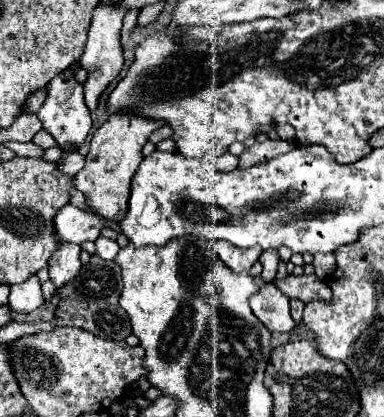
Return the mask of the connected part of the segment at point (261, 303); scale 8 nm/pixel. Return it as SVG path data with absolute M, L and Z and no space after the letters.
M265 284L253 298L249 298L253 314L271 332L289 332L295 322L289 314L289 298L271 284Z

